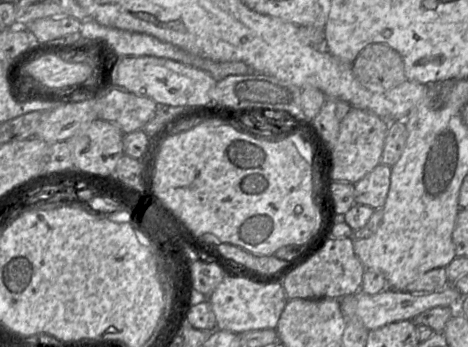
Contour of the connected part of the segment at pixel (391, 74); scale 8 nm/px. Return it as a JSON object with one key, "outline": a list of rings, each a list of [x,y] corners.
{"outline":[[[386,43],[366,45],[352,63],[352,71],[362,86],[386,91],[407,80],[401,55]]]}

